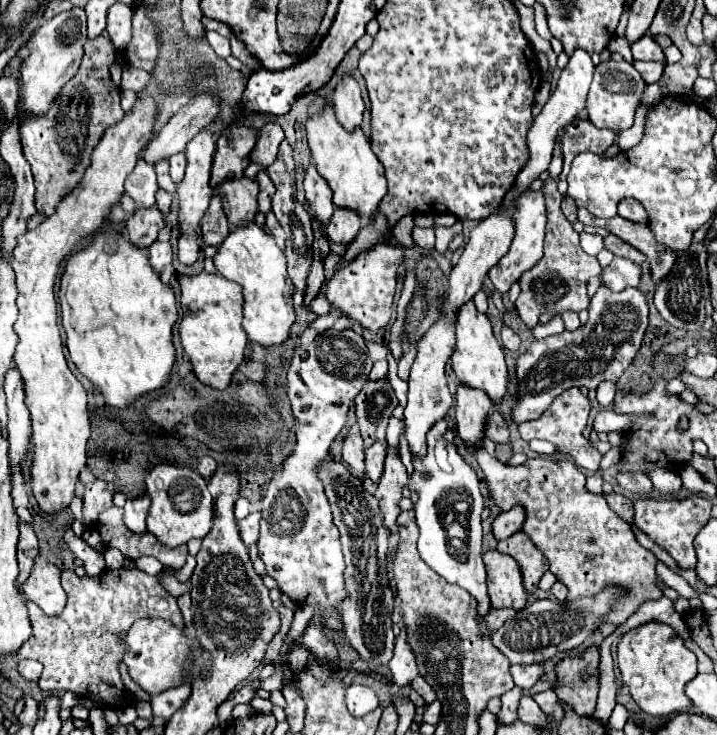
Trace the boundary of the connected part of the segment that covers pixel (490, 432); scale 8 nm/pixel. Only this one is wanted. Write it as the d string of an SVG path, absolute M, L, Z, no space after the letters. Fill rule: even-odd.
M493 413L487 419L487 437L495 443L511 443L509 423L501 413Z

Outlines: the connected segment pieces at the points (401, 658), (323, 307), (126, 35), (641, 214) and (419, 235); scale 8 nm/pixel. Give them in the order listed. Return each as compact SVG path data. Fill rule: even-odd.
M401 623L401 633L395 641L395 649L393 649L393 659L389 661L389 667L393 671L393 683L399 687L407 687L411 685L411 681L417 677L417 663L415 663L415 655L413 649L409 649L407 643L407 633L405 633L405 623Z
M325 285L321 287L319 295L311 301L311 309L313 309L317 315L327 315L327 313L329 313L331 303L327 303L327 299L325 299Z
M115 3L107 15L107 33L117 51L125 49L131 41L131 7L123 3Z
M623 199L623 201L617 205L617 213L619 213L621 217L629 217L631 221L647 223L647 213L645 213L645 209L641 207L641 203L637 203L637 199Z
M415 227L415 229L413 229L413 239L415 239L415 243L417 243L421 249L431 251L433 245L435 245L435 231L433 231L433 227L429 227L429 229Z

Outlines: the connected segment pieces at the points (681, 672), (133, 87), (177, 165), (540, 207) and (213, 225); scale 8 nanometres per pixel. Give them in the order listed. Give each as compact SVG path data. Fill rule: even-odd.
M649 621L631 629L617 645L617 657L621 679L643 713L651 717L667 717L675 711L691 707L691 701L685 695L685 685L699 673L697 657L683 645L683 639L673 627Z
M123 67L123 79L121 79L121 85L123 89L129 89L129 91L143 91L149 83L151 83L151 73L147 71L141 71L141 69L133 69L133 67Z
M177 153L177 155L173 155L171 159L169 159L169 163L171 163L171 179L173 179L173 183L175 185L179 185L181 183L181 179L183 179L183 171L185 171L185 155L183 153Z
M527 191L525 195L521 195L521 199L515 199L515 213L513 213L513 221L515 221L515 235L511 241L509 251L499 259L499 263L495 267L491 267L489 271L489 279L493 281L495 289L499 293L507 293L509 287L525 273L529 271L543 255L543 237L545 237L545 197L541 191Z
M213 195L209 209L207 209L205 217L201 219L201 229L203 229L205 245L221 245L225 241L225 237L229 235L229 223L223 213L219 195Z

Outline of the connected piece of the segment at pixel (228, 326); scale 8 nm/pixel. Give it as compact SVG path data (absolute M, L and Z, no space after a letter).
M183 275L181 285L181 309L183 319L179 323L181 345L193 365L195 377L215 389L229 387L233 373L245 359L247 335L241 327L243 319L243 291L241 285L227 281L221 275Z

